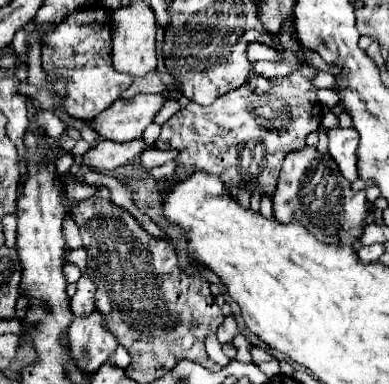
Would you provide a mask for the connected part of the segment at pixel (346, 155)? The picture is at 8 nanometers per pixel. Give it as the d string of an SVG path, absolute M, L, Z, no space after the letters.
M353 127L349 129L331 129L327 133L329 137L329 155L339 165L339 171L347 181L357 181L357 169L355 169L355 153L359 145L359 133L355 133Z

